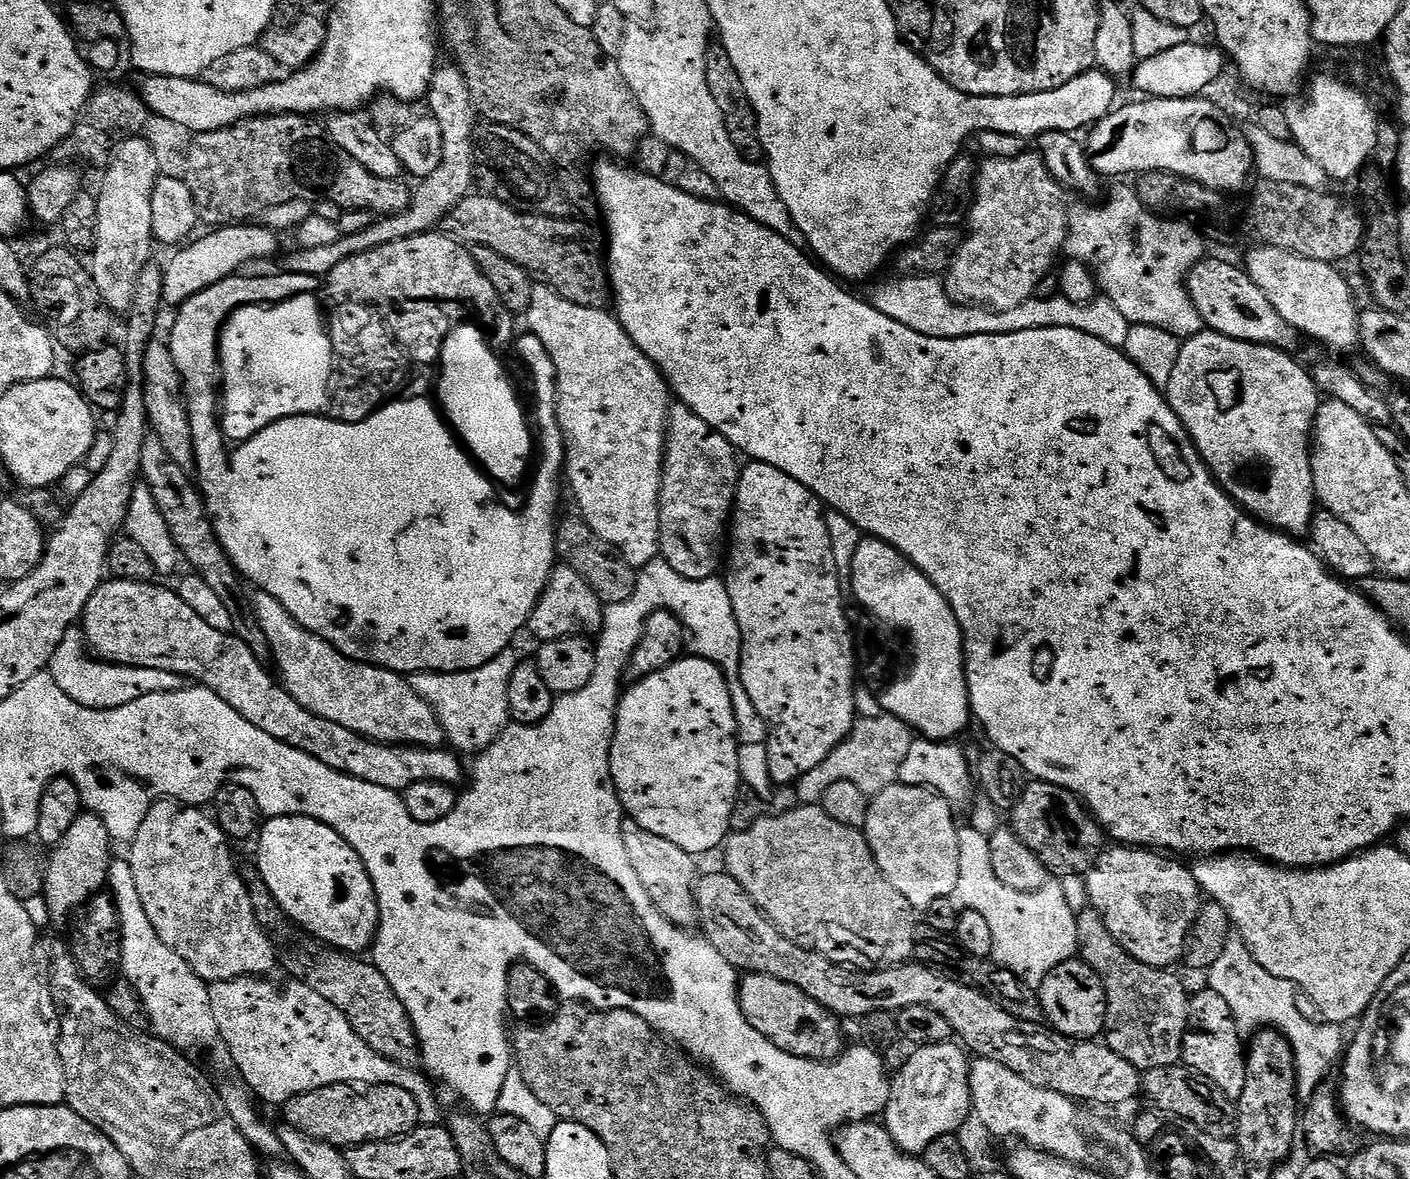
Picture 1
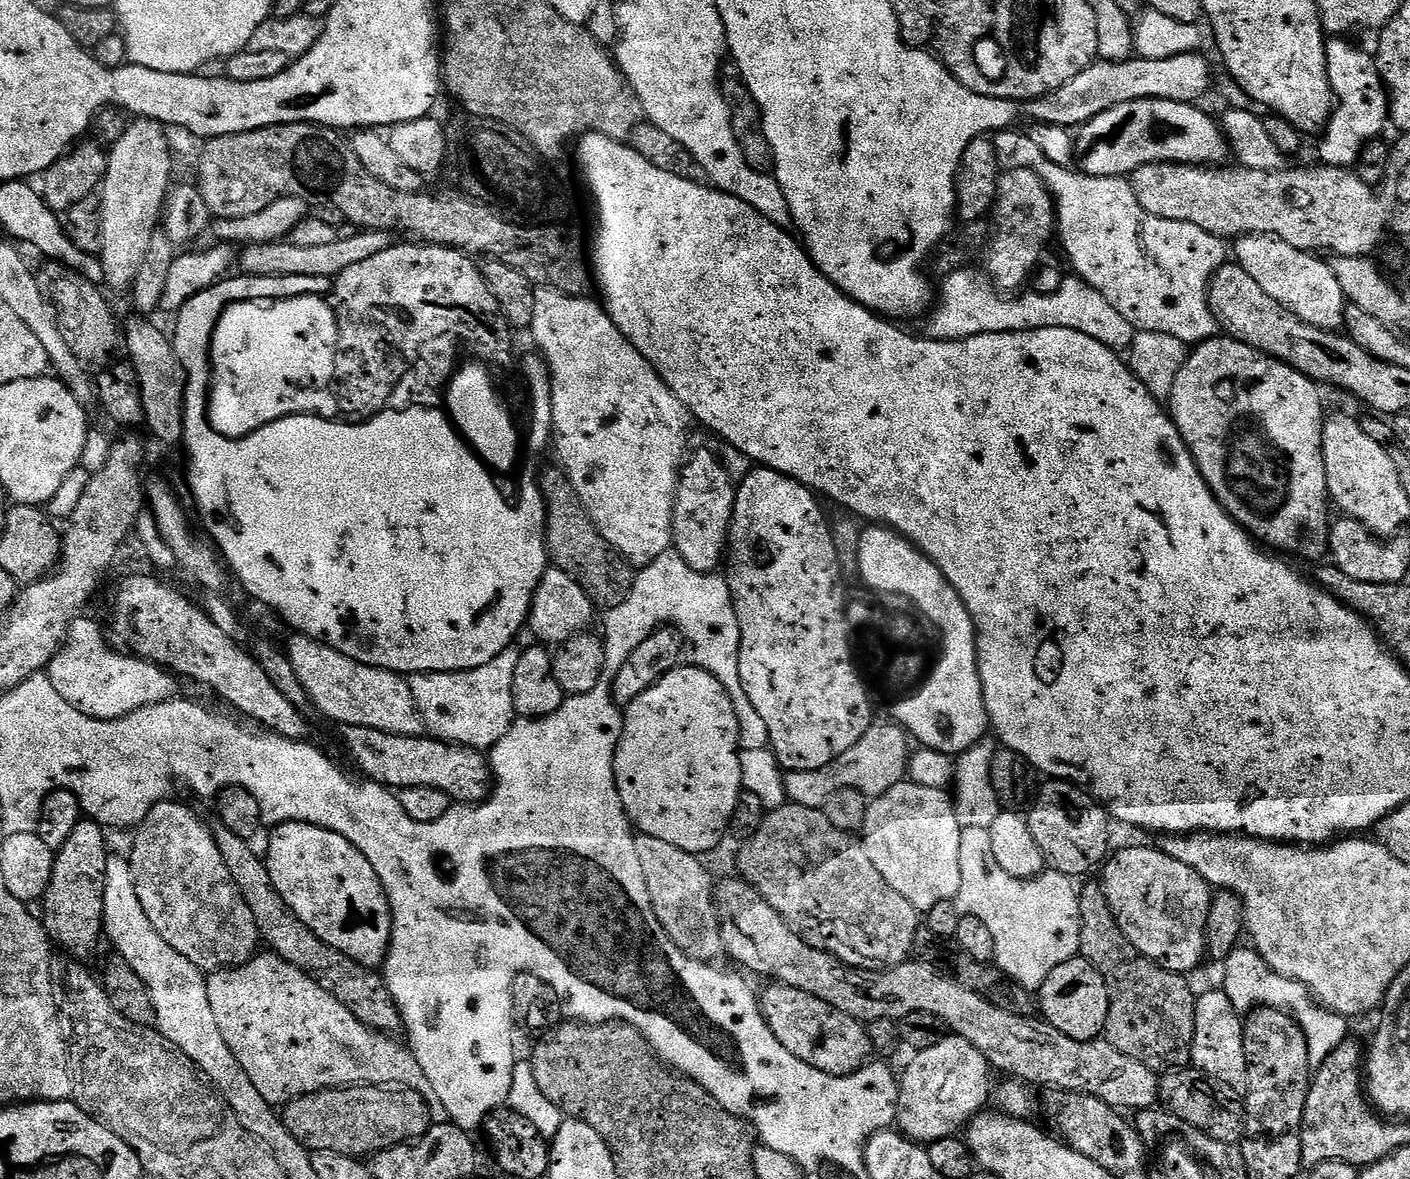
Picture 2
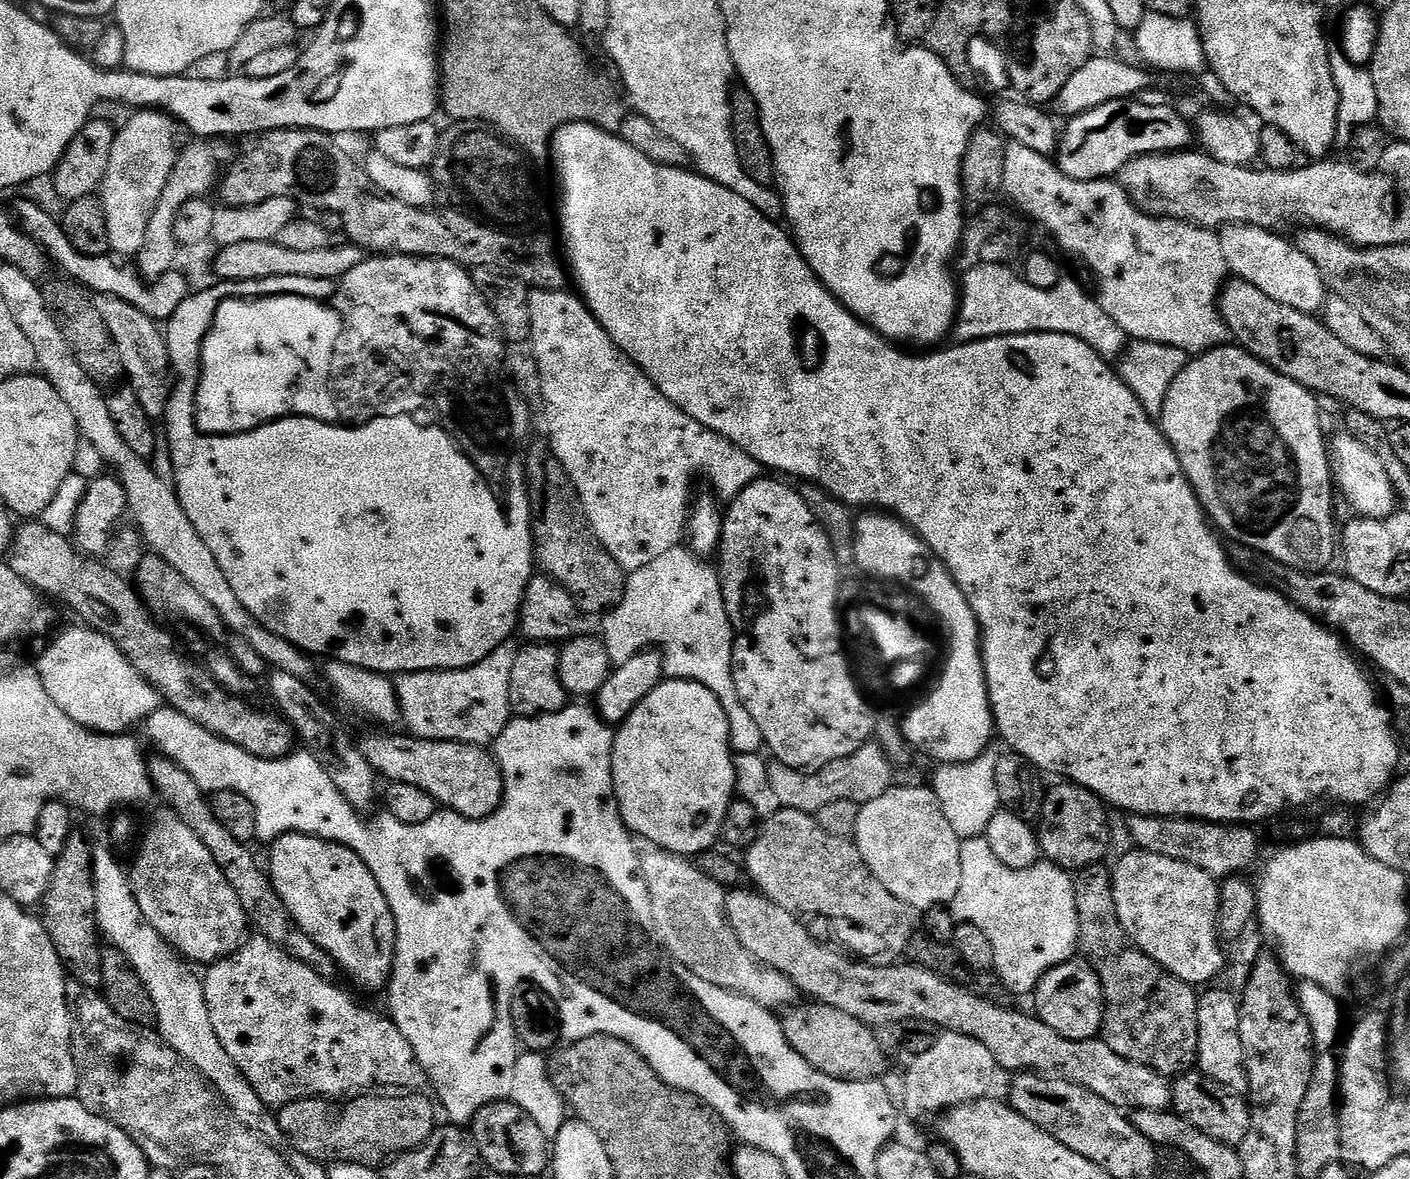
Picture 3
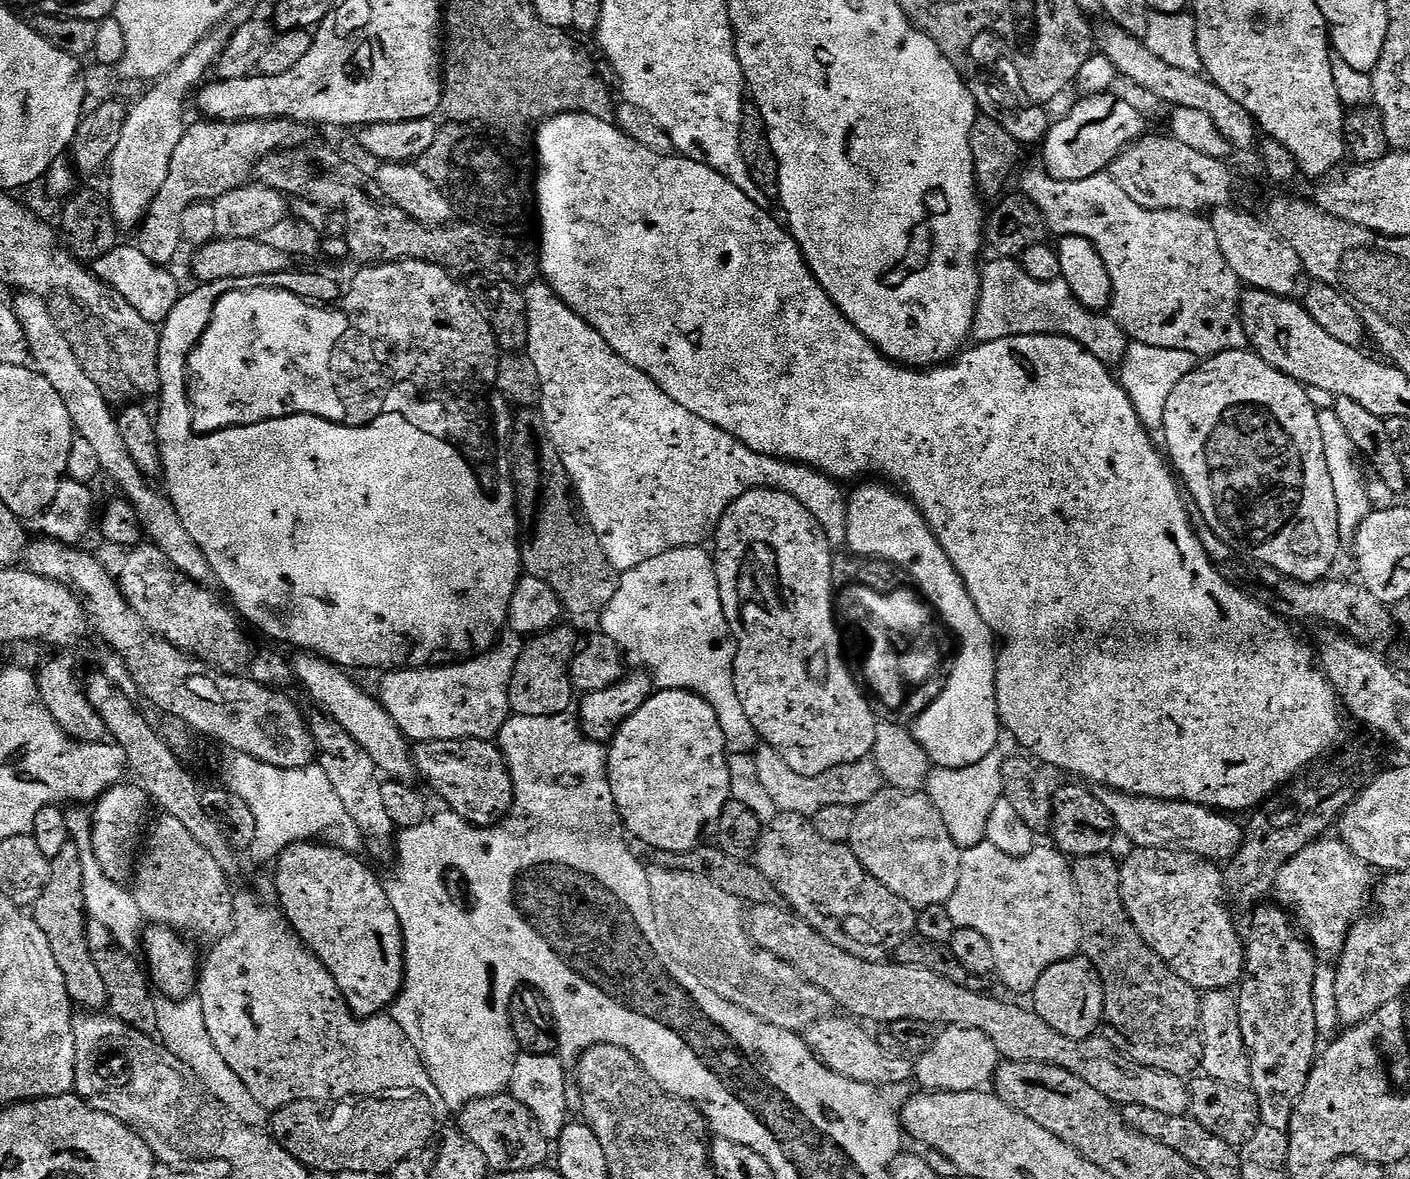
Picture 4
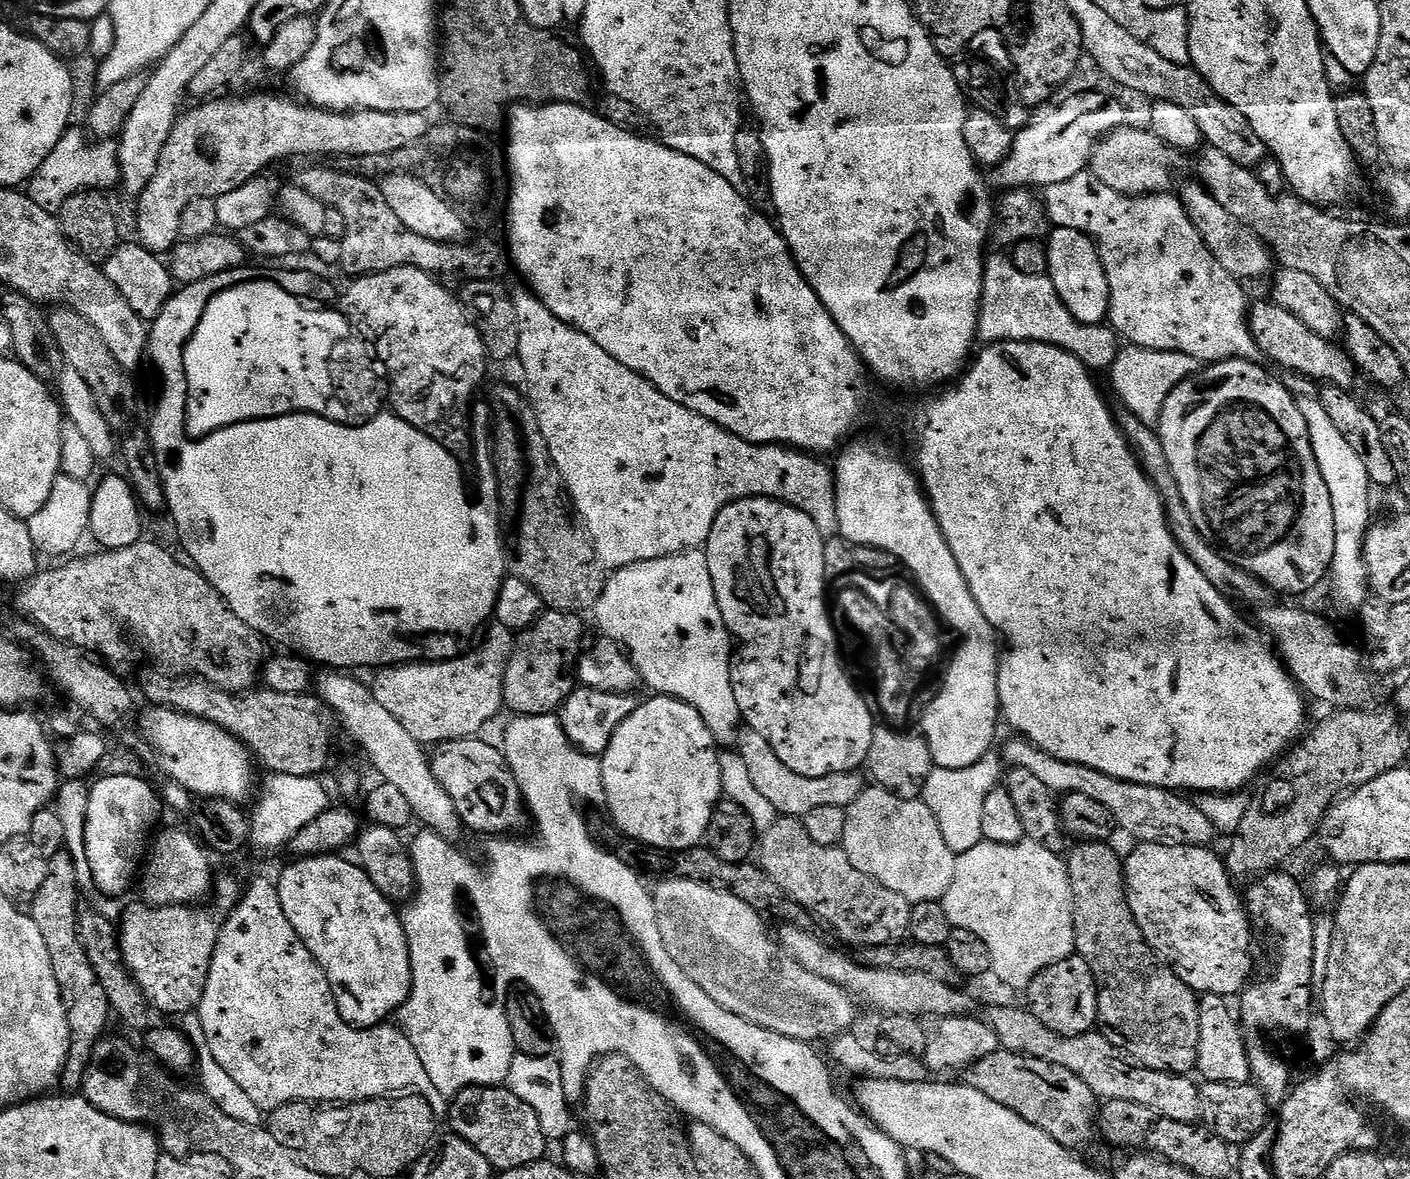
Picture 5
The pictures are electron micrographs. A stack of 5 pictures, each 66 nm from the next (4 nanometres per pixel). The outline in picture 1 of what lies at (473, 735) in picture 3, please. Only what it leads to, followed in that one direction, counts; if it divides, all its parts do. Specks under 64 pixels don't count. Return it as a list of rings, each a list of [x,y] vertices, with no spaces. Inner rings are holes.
[[[515,647],[507,648],[502,654],[488,662],[486,666],[475,668],[469,672],[417,672],[411,677],[412,689],[434,710],[447,743],[457,753],[473,752],[473,754],[479,754],[485,752],[508,727],[510,723],[512,679],[516,676],[516,667],[522,663],[522,656],[519,656],[516,651]]]

